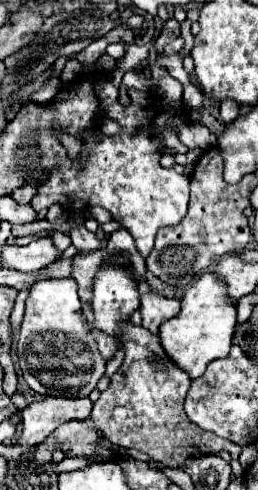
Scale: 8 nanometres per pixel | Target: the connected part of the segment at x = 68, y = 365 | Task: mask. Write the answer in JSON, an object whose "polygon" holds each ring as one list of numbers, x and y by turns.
{"polygon":[[43,279,31,287,21,335,17,343,19,365,27,385,41,395,85,397,105,373,105,359,89,333,89,325,81,315,77,285,67,279]]}

